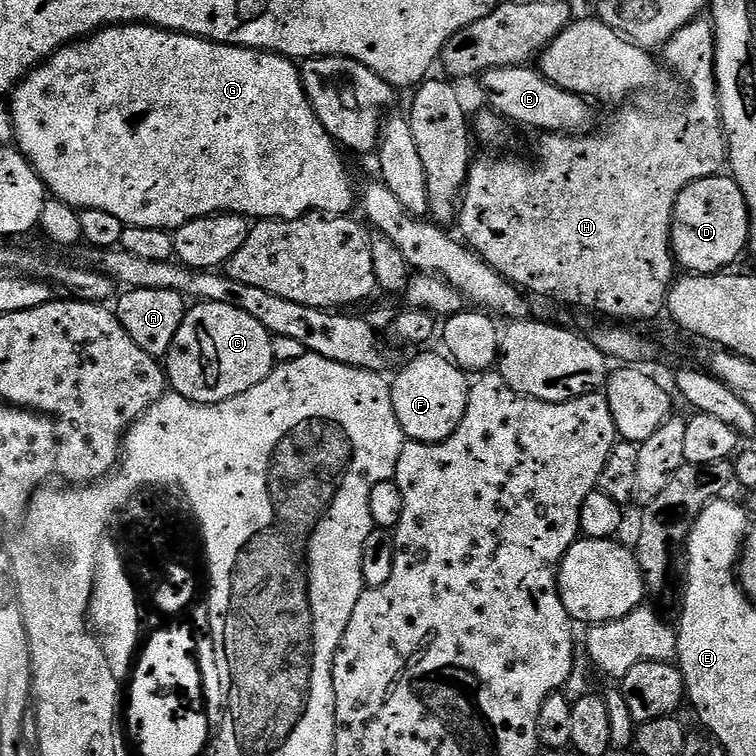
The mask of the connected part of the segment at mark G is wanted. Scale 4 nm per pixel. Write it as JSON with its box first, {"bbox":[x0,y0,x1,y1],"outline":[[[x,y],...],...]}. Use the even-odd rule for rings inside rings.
{"bbox":[10,23,358,230],"outline":[[[142,23],[142,24],[113,24],[113,25],[111,25],[111,26],[109,26],[109,27],[107,27],[107,28],[101,28],[101,29],[100,29],[100,31],[99,31],[99,32],[94,32],[94,33],[92,33],[92,35],[91,35],[91,36],[85,36],[85,37],[83,37],[83,38],[81,38],[81,39],[79,39],[79,40],[73,40],[73,41],[72,41],[72,43],[70,43],[70,44],[65,44],[65,45],[64,45],[64,47],[62,47],[62,48],[59,48],[59,50],[58,50],[58,51],[56,51],[56,53],[55,53],[55,54],[53,54],[53,55],[52,55],[52,56],[51,56],[51,57],[50,57],[50,59],[48,59],[48,60],[45,60],[45,61],[44,61],[44,63],[43,63],[43,64],[38,64],[38,65],[36,65],[36,67],[35,67],[35,68],[33,68],[33,69],[32,69],[32,71],[31,71],[31,72],[29,72],[29,73],[28,73],[28,75],[27,75],[27,76],[25,76],[25,77],[24,77],[24,79],[23,79],[23,80],[21,80],[21,81],[20,81],[20,83],[19,83],[19,84],[17,84],[17,85],[16,85],[16,87],[15,87],[15,88],[13,88],[13,89],[12,89],[12,91],[11,91],[11,93],[10,93],[10,107],[11,107],[11,109],[12,109],[12,113],[13,113],[13,114],[14,114],[14,124],[15,124],[15,130],[16,130],[16,138],[15,138],[15,143],[16,143],[16,144],[17,144],[17,145],[18,145],[18,150],[19,150],[19,152],[21,152],[21,154],[23,154],[23,155],[24,155],[24,156],[25,156],[25,157],[26,157],[26,159],[28,159],[28,161],[30,161],[30,163],[31,163],[31,164],[32,164],[32,168],[33,168],[33,170],[35,170],[35,172],[36,172],[36,173],[38,173],[38,175],[40,175],[40,177],[41,177],[41,178],[42,178],[42,182],[43,182],[43,183],[44,183],[44,186],[45,186],[45,189],[47,189],[47,191],[48,191],[48,192],[49,192],[49,193],[51,193],[51,195],[52,195],[52,196],[53,196],[53,197],[55,197],[55,199],[57,199],[57,200],[61,200],[61,201],[62,201],[62,202],[66,202],[66,203],[67,203],[67,204],[68,204],[68,205],[69,205],[69,206],[70,206],[70,207],[72,207],[72,208],[74,208],[74,209],[77,209],[77,210],[83,210],[83,209],[86,209],[86,208],[89,208],[89,209],[90,209],[90,210],[106,210],[106,214],[114,214],[114,218],[118,218],[118,219],[119,219],[119,220],[120,220],[120,221],[122,221],[122,222],[123,222],[123,224],[124,224],[124,225],[125,225],[125,226],[146,226],[146,227],[147,227],[147,228],[167,228],[167,229],[169,229],[169,230],[175,230],[175,229],[177,229],[177,228],[181,228],[181,226],[183,226],[183,225],[184,225],[184,224],[185,224],[185,223],[186,223],[186,222],[194,222],[194,221],[195,221],[195,220],[197,220],[197,219],[198,219],[198,218],[206,218],[206,217],[207,217],[207,216],[219,216],[219,215],[220,215],[220,213],[221,213],[221,212],[232,212],[232,213],[234,213],[234,214],[235,214],[235,215],[236,215],[236,216],[246,216],[246,217],[249,217],[249,218],[251,218],[251,219],[252,219],[252,220],[253,220],[253,221],[257,221],[257,220],[296,220],[296,219],[297,219],[297,218],[298,218],[298,217],[299,217],[299,216],[306,216],[306,215],[309,215],[309,214],[323,214],[323,215],[325,215],[325,216],[346,216],[346,215],[349,215],[349,213],[351,213],[351,212],[352,212],[352,211],[353,211],[353,210],[352,210],[352,209],[351,209],[351,208],[352,208],[352,207],[354,207],[354,206],[355,206],[355,204],[356,204],[356,207],[357,207],[357,204],[358,204],[358,188],[357,188],[357,192],[356,192],[356,188],[355,188],[355,186],[354,186],[354,185],[352,185],[352,176],[351,176],[351,174],[350,174],[350,173],[348,173],[348,168],[347,168],[347,166],[346,166],[346,165],[344,165],[344,160],[343,160],[343,158],[342,158],[342,157],[340,157],[340,152],[341,152],[341,149],[340,149],[340,148],[339,148],[339,147],[338,147],[338,145],[337,145],[337,143],[336,143],[336,141],[335,141],[335,140],[333,140],[333,138],[332,138],[332,135],[330,135],[330,133],[328,133],[328,131],[327,131],[327,130],[326,130],[326,129],[325,129],[325,128],[324,128],[324,127],[323,127],[323,126],[322,126],[322,122],[321,122],[321,121],[320,121],[320,119],[319,119],[319,118],[318,118],[318,114],[317,114],[317,113],[316,113],[316,112],[315,112],[315,111],[314,111],[314,109],[313,109],[313,108],[312,108],[312,103],[311,103],[311,102],[310,102],[310,101],[309,101],[309,100],[308,100],[308,95],[307,95],[307,94],[306,94],[306,90],[305,90],[305,89],[304,89],[304,83],[303,83],[303,82],[302,82],[302,78],[301,78],[301,77],[300,77],[300,68],[299,68],[299,67],[297,67],[297,65],[296,65],[296,64],[295,64],[295,63],[293,63],[293,61],[291,61],[291,60],[289,60],[289,59],[288,59],[288,57],[286,57],[286,56],[279,56],[279,54],[278,54],[278,53],[277,53],[277,52],[263,52],[263,51],[262,51],[262,50],[261,50],[261,49],[260,49],[260,48],[242,48],[242,47],[240,47],[240,45],[239,45],[239,44],[215,44],[215,43],[214,43],[214,42],[213,42],[213,40],[203,40],[203,38],[201,38],[201,36],[188,36],[188,35],[186,35],[186,34],[185,34],[185,32],[168,32],[168,31],[167,31],[167,30],[165,30],[165,29],[164,29],[164,28],[156,28],[156,27],[154,27],[154,25],[152,25],[152,24],[146,24],[146,23]]]}

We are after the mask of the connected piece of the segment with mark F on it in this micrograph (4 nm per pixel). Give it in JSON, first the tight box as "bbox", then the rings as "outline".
{"bbox":[391,350,470,444],"outline":[[[432,350],[421,351],[424,353],[414,357],[397,374],[396,380],[391,381],[392,401],[394,414],[398,414],[398,422],[408,440],[437,444],[458,430],[466,414],[470,376],[447,355],[428,351]]]}

